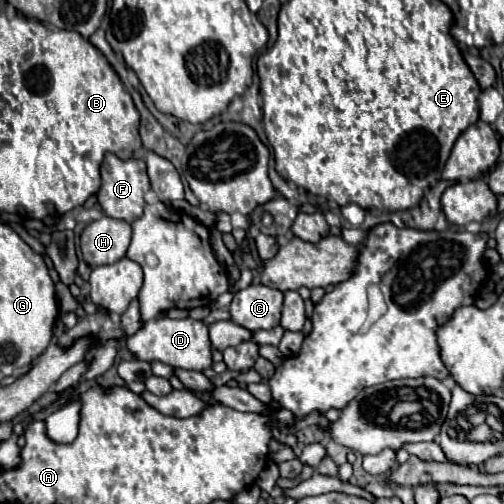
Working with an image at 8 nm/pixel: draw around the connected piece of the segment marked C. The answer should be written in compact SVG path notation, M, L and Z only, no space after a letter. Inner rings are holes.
M250 285L234 293L230 303L232 321L248 331L272 329L280 325L284 295L266 285Z

